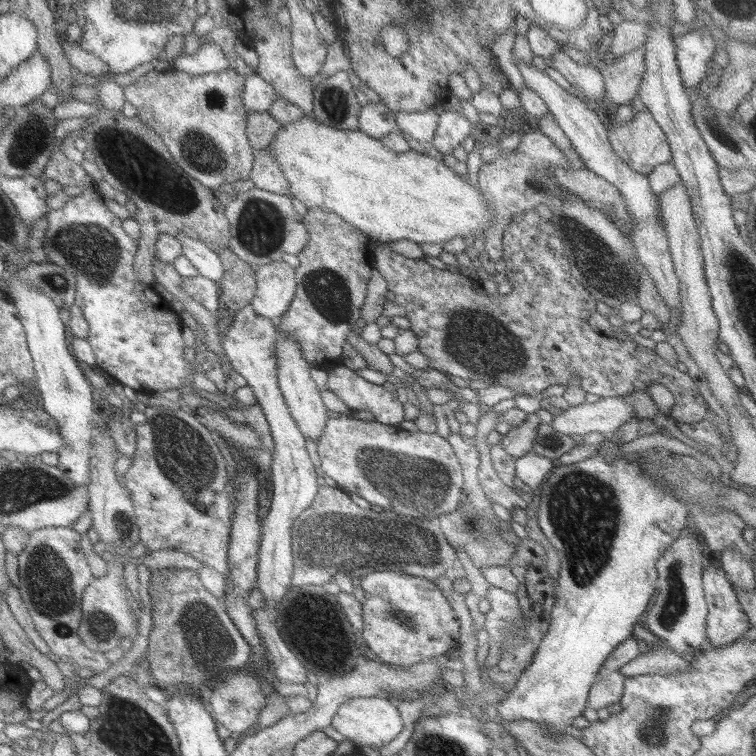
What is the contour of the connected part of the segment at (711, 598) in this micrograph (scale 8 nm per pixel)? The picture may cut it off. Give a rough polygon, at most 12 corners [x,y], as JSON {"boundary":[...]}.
{"boundary":[[708,563],[706,636],[714,648],[752,626],[723,568]]}

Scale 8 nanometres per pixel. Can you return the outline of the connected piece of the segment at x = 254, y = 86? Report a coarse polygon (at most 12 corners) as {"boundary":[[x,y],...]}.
{"boundary":[[257,73],[245,77],[242,98],[248,113],[267,112],[275,88]]}

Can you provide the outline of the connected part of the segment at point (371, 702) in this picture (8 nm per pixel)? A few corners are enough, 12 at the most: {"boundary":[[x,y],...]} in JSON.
{"boundary":[[388,697],[343,702],[331,726],[345,741],[380,750],[403,721]]}

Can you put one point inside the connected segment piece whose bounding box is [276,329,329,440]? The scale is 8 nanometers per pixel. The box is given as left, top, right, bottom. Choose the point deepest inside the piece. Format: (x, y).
(302, 396)

